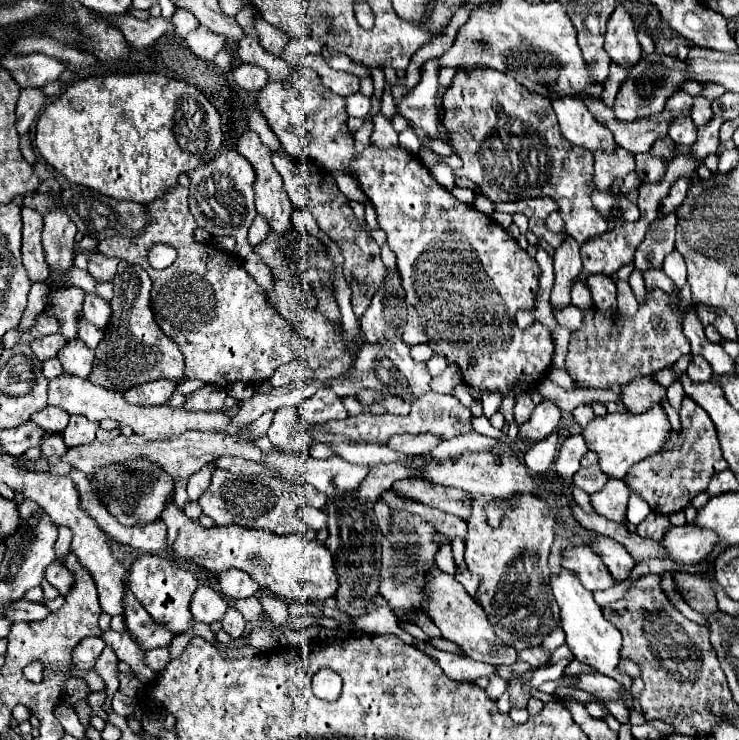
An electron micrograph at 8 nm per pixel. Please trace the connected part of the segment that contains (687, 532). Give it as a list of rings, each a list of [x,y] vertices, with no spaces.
[[[694,525],[670,527],[660,541],[674,561],[682,563],[704,563],[710,553],[718,547],[718,539],[714,531],[700,529]]]

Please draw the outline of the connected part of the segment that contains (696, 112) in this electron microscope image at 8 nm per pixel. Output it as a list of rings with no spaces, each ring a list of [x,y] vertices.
[[[696,97],[694,105],[692,105],[692,113],[690,113],[692,121],[700,127],[706,125],[712,119],[712,109],[710,109],[710,101],[704,97]]]

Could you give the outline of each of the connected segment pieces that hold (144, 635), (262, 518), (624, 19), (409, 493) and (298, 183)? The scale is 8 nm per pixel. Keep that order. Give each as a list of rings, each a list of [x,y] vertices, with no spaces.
[[[126,591],[126,597],[124,597],[124,619],[130,635],[144,651],[170,645],[170,641],[174,639],[174,635],[168,629],[158,627],[158,623],[148,617],[144,607],[130,591]]]
[[[222,469],[212,473],[206,493],[198,499],[204,515],[212,517],[216,525],[240,525],[246,529],[270,529],[276,535],[306,533],[306,525],[296,517],[298,507],[308,503],[304,489],[290,485],[270,475],[236,475]]]
[[[618,5],[608,21],[606,29],[606,41],[604,41],[604,51],[608,53],[610,61],[630,69],[642,59],[642,49],[636,39],[636,27],[632,17],[626,13],[622,5]]]
[[[408,477],[402,481],[396,481],[392,487],[396,493],[414,499],[418,503],[424,503],[428,507],[452,513],[460,519],[468,519],[470,517],[470,501],[472,497],[460,489],[452,489],[452,487],[440,487],[434,483],[428,483],[424,479],[418,477]]]
[[[272,155],[272,163],[274,163],[276,171],[280,173],[280,177],[284,181],[284,189],[286,189],[292,205],[296,209],[306,205],[308,211],[312,213],[312,217],[316,219],[318,227],[332,241],[336,241],[338,247],[342,249],[344,259],[346,259],[344,261],[344,277],[350,283],[350,289],[352,289],[352,309],[354,309],[356,317],[364,315],[364,311],[370,305],[370,299],[372,299],[374,291],[384,281],[386,267],[384,267],[384,263],[380,259],[380,247],[368,235],[368,231],[364,231],[360,227],[354,211],[348,205],[348,197],[338,191],[334,179],[328,175],[328,171],[324,171],[324,167],[320,167],[318,163],[312,163],[308,159],[300,159],[296,163],[294,159],[284,159],[284,157],[278,157],[278,155]]]

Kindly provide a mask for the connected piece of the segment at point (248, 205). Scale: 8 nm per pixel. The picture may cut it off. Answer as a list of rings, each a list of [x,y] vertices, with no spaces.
[[[226,151],[212,163],[190,173],[188,203],[190,203],[190,213],[194,215],[198,227],[206,229],[214,237],[226,235],[226,237],[236,239],[236,255],[238,255],[242,267],[248,271],[248,275],[252,275],[252,279],[256,279],[256,283],[260,283],[260,287],[264,291],[268,291],[268,287],[272,287],[272,281],[274,281],[272,271],[268,265],[264,265],[264,263],[260,263],[260,259],[256,259],[256,255],[252,253],[252,249],[248,247],[248,241],[246,241],[246,233],[256,217],[252,183],[254,183],[252,165],[244,157],[240,157],[238,151]]]

